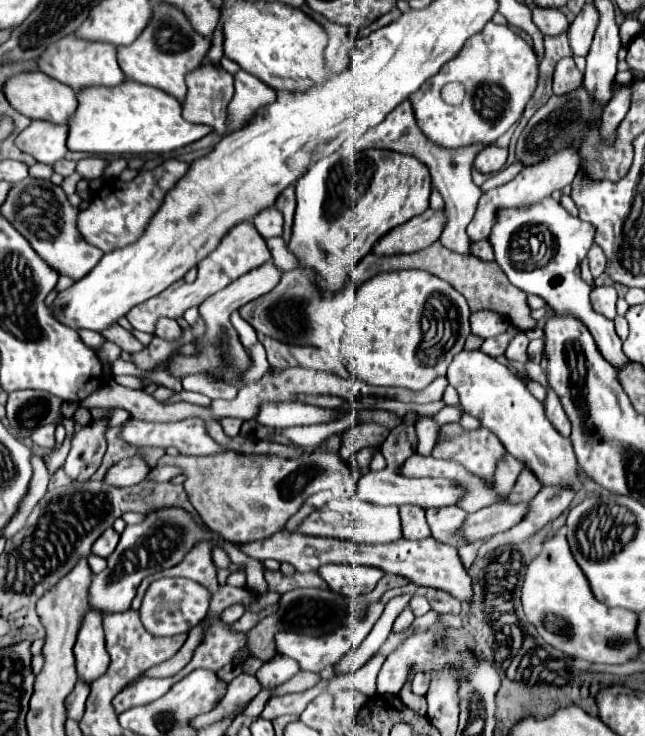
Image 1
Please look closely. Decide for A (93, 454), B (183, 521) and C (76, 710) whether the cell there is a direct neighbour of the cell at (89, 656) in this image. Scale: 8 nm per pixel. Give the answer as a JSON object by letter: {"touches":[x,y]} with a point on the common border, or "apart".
{"A":"apart","B":{"touches":[97,608]},"C":{"touches":[84,680]}}

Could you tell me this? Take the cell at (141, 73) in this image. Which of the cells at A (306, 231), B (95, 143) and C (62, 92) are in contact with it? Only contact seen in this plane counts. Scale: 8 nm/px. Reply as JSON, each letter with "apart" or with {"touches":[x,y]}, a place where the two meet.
{"A":"apart","B":{"touches":[156,88]},"C":"apart"}

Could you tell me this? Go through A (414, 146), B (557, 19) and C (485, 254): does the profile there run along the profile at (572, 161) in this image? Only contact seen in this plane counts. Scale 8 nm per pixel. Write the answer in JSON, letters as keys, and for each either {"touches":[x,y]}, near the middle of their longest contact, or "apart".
{"A":{"touches":[471,219]},"B":"apart","C":{"touches":[478,242]}}

